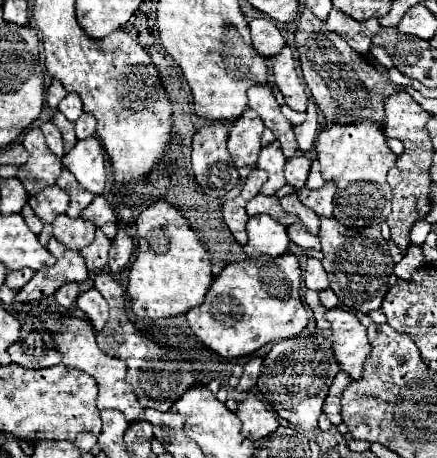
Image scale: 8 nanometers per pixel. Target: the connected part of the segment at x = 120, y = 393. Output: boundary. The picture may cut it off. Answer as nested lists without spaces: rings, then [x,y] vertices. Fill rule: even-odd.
[[[61,311],[57,313],[43,313],[41,315],[41,321],[45,323],[45,327],[53,333],[57,345],[59,345],[59,353],[63,357],[63,363],[67,367],[77,367],[85,373],[89,373],[97,385],[99,385],[99,397],[97,397],[97,407],[103,411],[103,409],[119,409],[125,419],[129,423],[135,423],[135,421],[143,421],[143,407],[139,405],[135,393],[133,393],[133,387],[125,381],[125,371],[127,371],[127,363],[121,361],[121,359],[111,359],[109,355],[105,355],[99,347],[97,347],[97,341],[95,341],[95,331],[93,331],[93,325],[87,321],[87,319],[77,319],[77,317],[67,317],[63,315]]]

